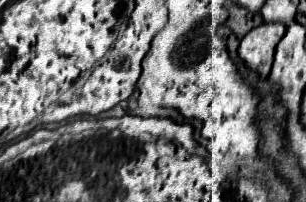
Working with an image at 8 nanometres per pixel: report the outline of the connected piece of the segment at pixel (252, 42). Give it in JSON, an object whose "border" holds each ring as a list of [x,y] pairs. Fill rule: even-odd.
{"border":[[[262,23],[246,33],[240,41],[238,55],[246,61],[250,69],[254,69],[260,77],[268,77],[274,61],[274,51],[278,41],[284,37],[286,25],[282,23]]]}

